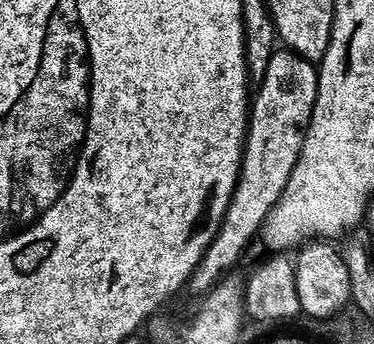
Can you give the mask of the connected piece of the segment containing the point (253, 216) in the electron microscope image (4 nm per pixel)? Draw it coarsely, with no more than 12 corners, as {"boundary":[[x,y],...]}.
{"boundary":[[276,50],[249,111],[239,180],[189,280],[243,259],[303,155],[316,64]]}

